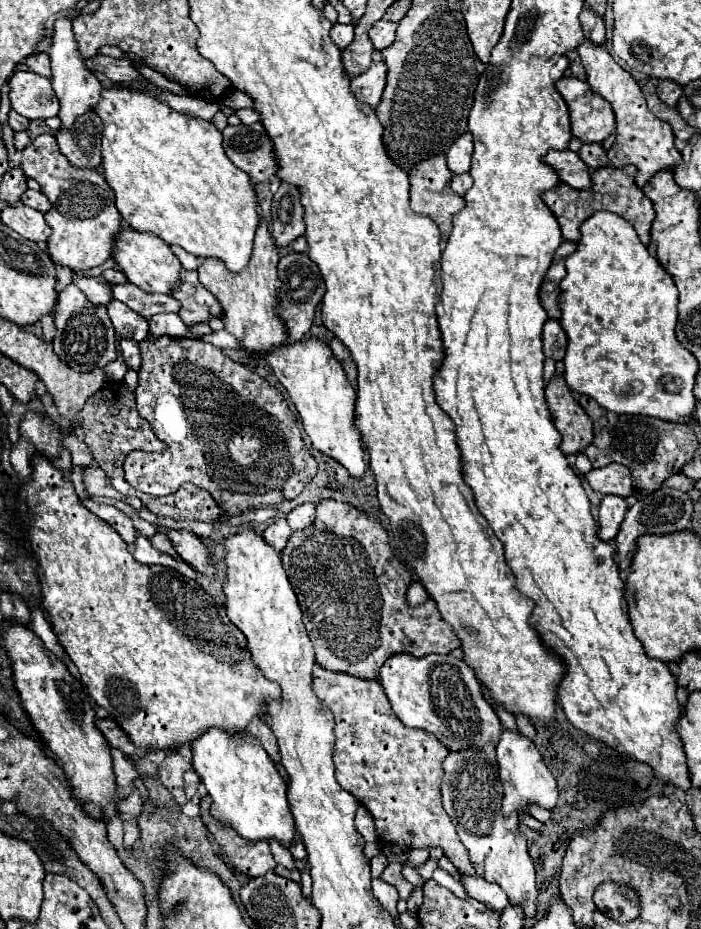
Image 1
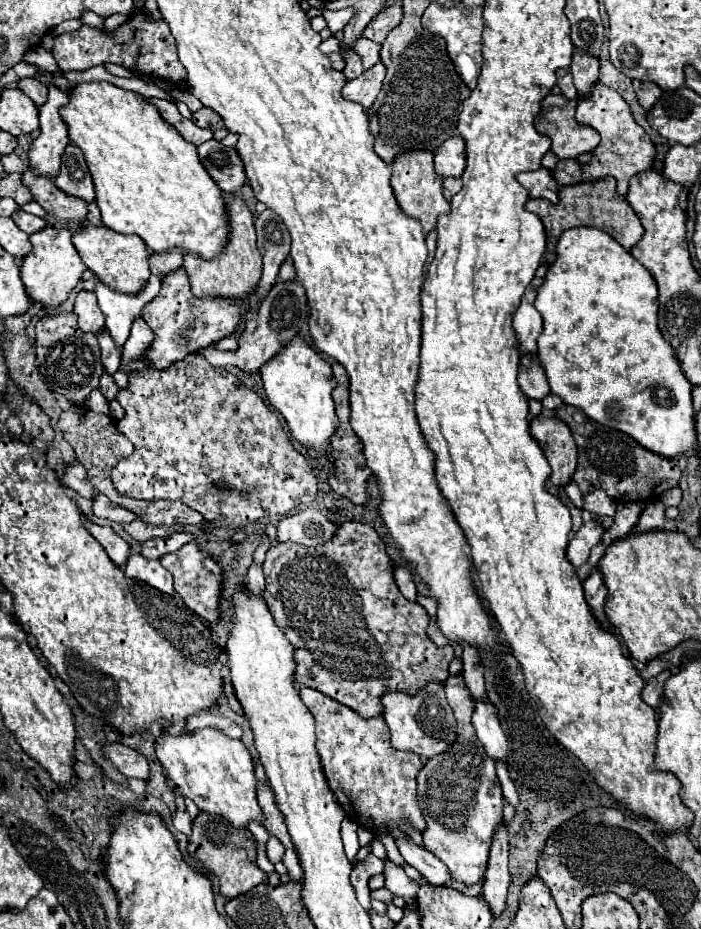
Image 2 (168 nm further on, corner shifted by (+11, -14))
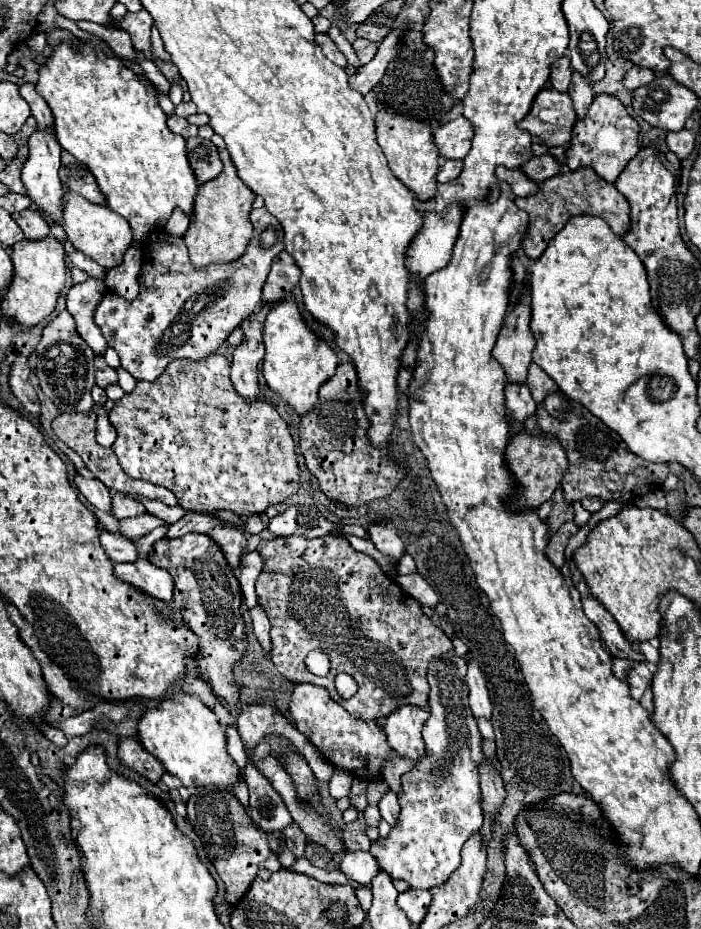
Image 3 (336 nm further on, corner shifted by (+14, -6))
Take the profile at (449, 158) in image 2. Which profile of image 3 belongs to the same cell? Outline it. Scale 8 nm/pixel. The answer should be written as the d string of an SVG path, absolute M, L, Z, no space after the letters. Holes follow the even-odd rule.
M465 116L449 120L435 132L435 146L447 160L463 160L471 148L473 124Z

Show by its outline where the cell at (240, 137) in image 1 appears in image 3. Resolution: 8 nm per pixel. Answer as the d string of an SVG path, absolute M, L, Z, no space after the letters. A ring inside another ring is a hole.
M201 136L187 138L187 158L193 166L193 174L199 184L217 178L217 174L223 170L217 148L211 140L205 140Z

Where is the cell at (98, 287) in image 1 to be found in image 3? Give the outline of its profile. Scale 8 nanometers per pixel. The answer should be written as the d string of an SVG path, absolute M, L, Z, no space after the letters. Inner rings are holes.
M89 278L81 284L75 284L65 296L67 310L71 312L71 316L75 318L75 324L77 324L77 334L87 342L87 346L95 354L105 354L105 350L107 350L107 342L101 336L101 330L97 330L97 326L93 322L93 312L95 312L97 304L101 302L105 290L107 290L107 286L103 280Z

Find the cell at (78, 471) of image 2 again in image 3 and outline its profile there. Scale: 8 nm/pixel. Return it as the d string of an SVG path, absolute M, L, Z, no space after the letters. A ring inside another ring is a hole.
M79 474L75 476L75 484L81 490L81 494L89 500L89 504L93 504L99 510L111 512L111 492L103 482L99 482L97 478L83 478Z

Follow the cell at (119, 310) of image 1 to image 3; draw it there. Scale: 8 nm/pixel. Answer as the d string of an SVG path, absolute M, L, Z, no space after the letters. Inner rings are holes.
M103 356L95 358L95 384L107 388L109 384L117 384L117 372L107 366Z

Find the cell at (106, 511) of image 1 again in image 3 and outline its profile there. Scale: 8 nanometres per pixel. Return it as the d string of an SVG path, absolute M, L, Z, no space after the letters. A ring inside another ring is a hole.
M99 530L99 534L101 534L101 546L113 562L135 562L137 560L139 556L137 548L129 538L111 534L107 530Z

